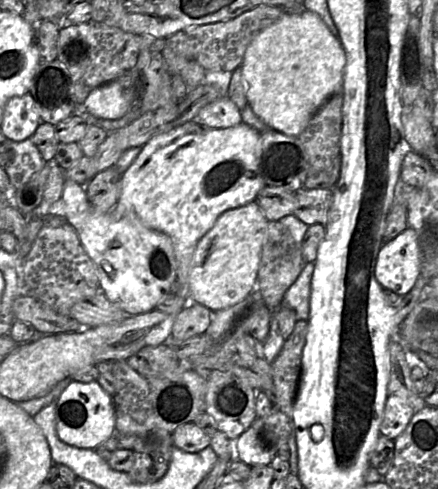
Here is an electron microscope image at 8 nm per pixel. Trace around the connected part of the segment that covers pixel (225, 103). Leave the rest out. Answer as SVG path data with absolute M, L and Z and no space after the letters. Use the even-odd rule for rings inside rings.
M222 97L202 107L190 121L211 129L230 128L241 123L241 113L227 97Z

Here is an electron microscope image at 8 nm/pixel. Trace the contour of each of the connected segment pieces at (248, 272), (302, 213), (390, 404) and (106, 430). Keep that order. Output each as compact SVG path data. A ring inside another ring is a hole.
M255 202L227 210L216 219L192 255L188 277L192 303L219 311L239 303L255 289L267 225Z
M300 189L296 192L297 207L293 216L306 225L321 224L326 227L333 202L333 189Z
M389 395L384 408L380 435L395 440L406 429L414 413L405 399Z
M73 380L56 403L56 433L65 443L86 449L116 435L116 417L113 396L106 392L97 380L88 383Z

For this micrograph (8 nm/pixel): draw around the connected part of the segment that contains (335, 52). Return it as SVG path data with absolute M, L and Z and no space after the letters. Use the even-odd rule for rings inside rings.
M307 9L286 12L263 29L246 49L240 68L246 83L247 104L271 130L285 136L298 136L315 112L342 89L345 66L343 45L317 13Z

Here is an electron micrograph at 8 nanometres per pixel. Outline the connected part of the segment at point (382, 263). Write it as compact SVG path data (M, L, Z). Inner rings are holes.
M407 228L395 239L383 243L380 248L375 265L375 278L385 291L397 295L408 294L420 275L419 246L415 230Z

